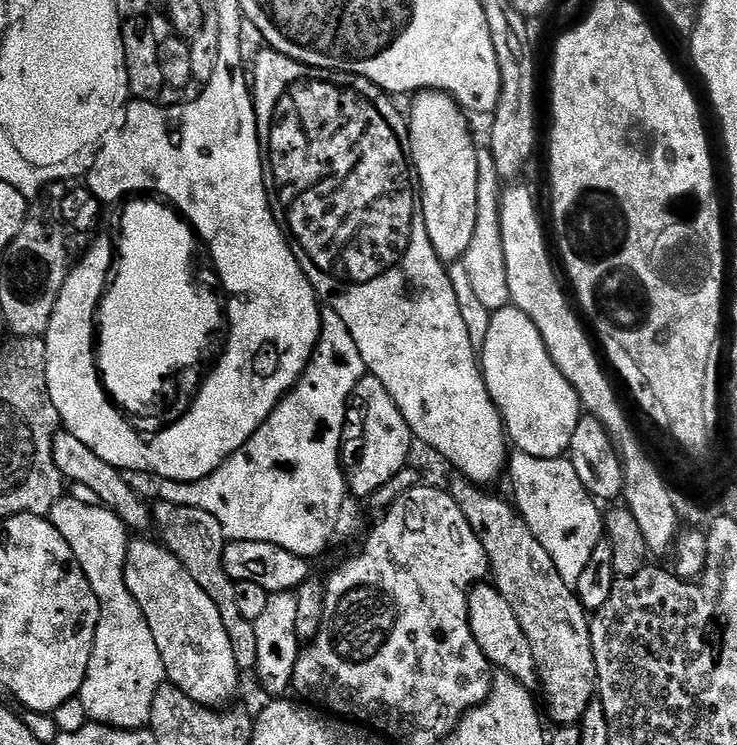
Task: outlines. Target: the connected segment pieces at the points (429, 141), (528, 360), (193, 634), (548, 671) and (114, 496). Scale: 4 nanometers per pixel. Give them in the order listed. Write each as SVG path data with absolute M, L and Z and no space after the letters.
M425 90L413 100L416 101L410 115L410 159L424 198L426 230L441 260L460 262L468 252L478 222L482 157L476 153L476 144L468 129L469 117L453 96Z
M505 306L495 309L491 316L488 333L484 336L484 348L482 344L484 381L488 392L492 395L492 403L500 412L500 417L504 419L509 441L519 451L531 456L551 460L563 457L571 449L582 419L580 396L572 389L569 380L558 370L552 355L548 353L548 347L538 326L534 326L534 322L527 314L515 306Z
M133 539L131 543L129 543L128 560L124 564L124 577L126 578L128 589L132 596L135 597L140 608L143 609L145 618L148 619L148 625L155 636L155 641L158 642L158 648L162 654L167 679L194 702L204 704L208 708L219 709L221 706L231 705L228 703L235 698L236 691L240 688L240 664L236 661L236 648L232 645L232 640L234 640L233 633L226 630L226 626L222 622L222 614L218 610L216 603L210 598L210 594L206 594L206 590L202 590L202 586L198 586L198 582L194 582L194 578L186 570L186 566L182 566L182 562L175 554L169 552L163 543L155 544L152 540Z
M471 482L461 483L460 489L455 489L454 495L458 506L472 529L478 534L484 549L488 554L490 572L494 577L495 587L512 604L514 614L522 622L526 638L530 638L532 649L536 655L536 667L539 679L544 680L544 692L548 695L548 712L560 726L572 726L583 721L586 710L591 708L598 692L598 677L596 674L596 651L593 648L594 628L586 617L585 609L581 607L580 599L573 585L566 579L565 573L558 571L550 554L540 545L538 538L530 530L530 526L511 503L508 504L500 496L491 496L491 491Z
M57 431L52 453L54 454L54 462L61 474L64 475L65 481L72 484L90 486L90 490L98 493L101 505L105 508L112 509L117 518L129 529L135 530L135 528L148 527L151 529L154 524L154 512L150 504L148 508L147 502L143 500L145 497L139 491L136 493L128 485L129 477L121 469L102 462L102 458L98 458L98 454L94 454L92 447L78 442L78 438L74 438L74 434L70 431Z

